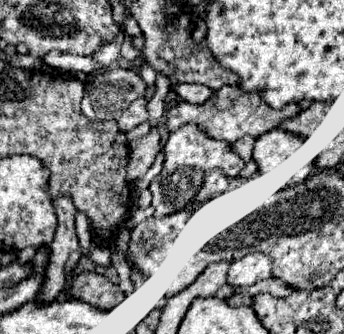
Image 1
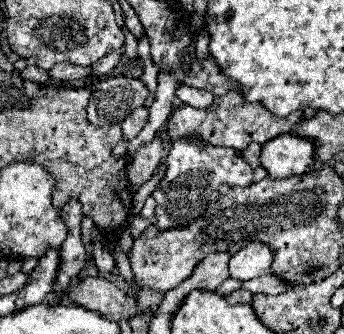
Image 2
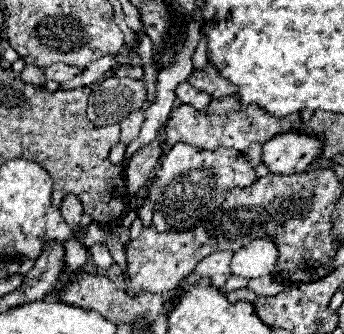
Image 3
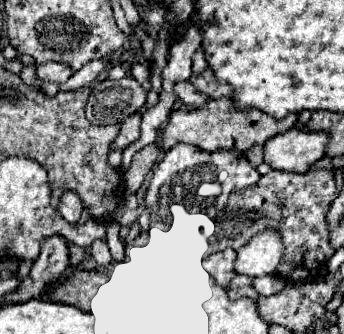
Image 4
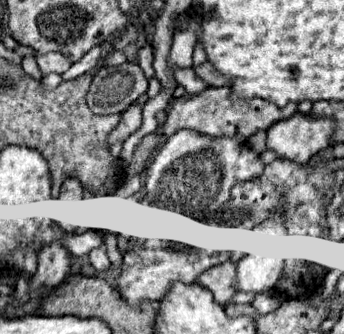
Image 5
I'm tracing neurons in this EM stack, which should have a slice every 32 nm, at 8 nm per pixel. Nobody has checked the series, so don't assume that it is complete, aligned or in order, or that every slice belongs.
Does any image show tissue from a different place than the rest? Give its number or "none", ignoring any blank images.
none

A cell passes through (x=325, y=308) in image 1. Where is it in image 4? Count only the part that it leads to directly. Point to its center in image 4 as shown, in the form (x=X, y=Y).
(x=301, y=307)

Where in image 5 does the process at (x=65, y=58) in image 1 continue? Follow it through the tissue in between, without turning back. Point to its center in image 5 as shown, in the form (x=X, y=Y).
(x=49, y=63)

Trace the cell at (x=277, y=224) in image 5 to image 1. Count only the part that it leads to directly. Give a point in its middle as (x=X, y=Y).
(x=251, y=269)

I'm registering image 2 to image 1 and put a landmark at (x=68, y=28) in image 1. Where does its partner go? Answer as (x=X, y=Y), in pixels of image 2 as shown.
(x=77, y=39)

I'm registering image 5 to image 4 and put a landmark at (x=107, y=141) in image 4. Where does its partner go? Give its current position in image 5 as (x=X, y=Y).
(x=109, y=130)

